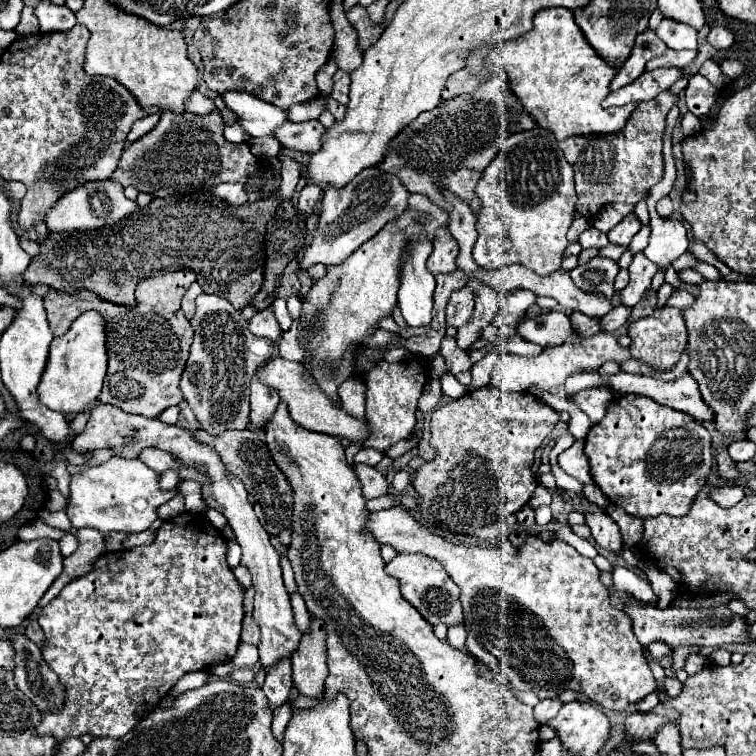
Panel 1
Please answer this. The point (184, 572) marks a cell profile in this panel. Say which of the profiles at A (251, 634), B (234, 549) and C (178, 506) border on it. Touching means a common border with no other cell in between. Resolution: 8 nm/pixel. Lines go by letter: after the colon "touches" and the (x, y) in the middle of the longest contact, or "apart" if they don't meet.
A: touches (241, 627)
B: touches (225, 556)
C: touches (174, 516)

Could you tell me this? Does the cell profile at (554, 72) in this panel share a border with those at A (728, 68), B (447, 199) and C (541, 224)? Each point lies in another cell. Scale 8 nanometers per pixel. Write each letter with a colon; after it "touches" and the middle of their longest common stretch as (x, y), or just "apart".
A: apart
B: touches (518, 98)
C: touches (550, 131)

